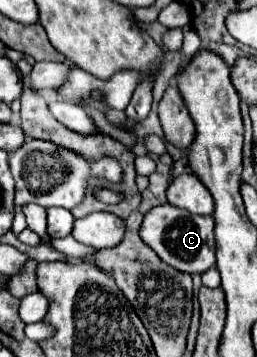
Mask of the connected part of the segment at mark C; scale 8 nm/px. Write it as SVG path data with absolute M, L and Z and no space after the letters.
M170 203L158 205L144 215L144 223L140 227L142 241L154 249L160 259L184 273L204 273L216 265L216 243L214 243L214 219L204 215L192 215L184 209L178 209Z

